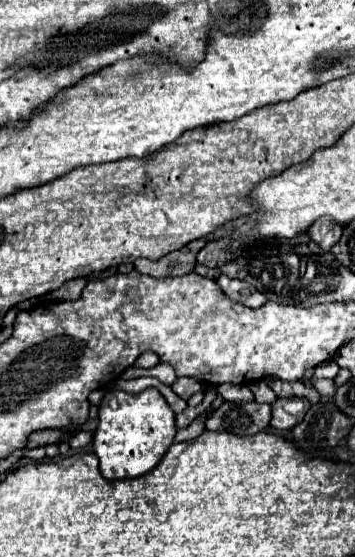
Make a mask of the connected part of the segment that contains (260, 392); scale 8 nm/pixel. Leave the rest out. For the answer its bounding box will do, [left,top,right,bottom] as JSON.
[250,379,276,403]

